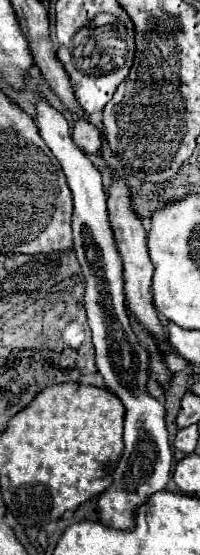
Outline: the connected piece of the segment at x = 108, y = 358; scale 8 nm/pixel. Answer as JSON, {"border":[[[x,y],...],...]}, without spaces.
{"border":[[[37,91],[35,95],[35,111],[39,135],[61,163],[75,201],[73,249],[85,275],[85,309],[97,353],[97,371],[103,375],[105,385],[125,405],[125,453],[117,469],[113,469],[111,487],[99,499],[99,519],[111,527],[129,529],[133,527],[133,509],[141,505],[151,493],[163,491],[169,481],[173,453],[167,441],[165,407],[157,399],[149,397],[145,391],[145,383],[149,377],[147,351],[137,343],[137,337],[133,335],[129,319],[125,315],[125,291],[121,275],[123,267],[109,227],[107,195],[101,185],[101,173],[93,167],[89,157],[81,153],[81,149],[73,143],[67,119],[61,111],[49,105],[41,91]]]}

